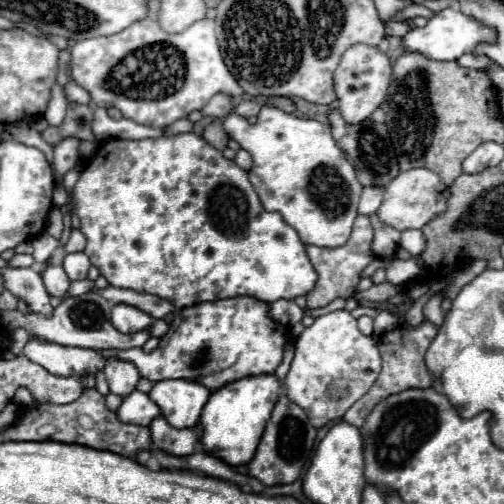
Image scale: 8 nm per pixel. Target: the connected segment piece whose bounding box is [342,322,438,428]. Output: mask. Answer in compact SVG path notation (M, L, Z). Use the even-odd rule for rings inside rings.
M424 322L414 330L406 330L406 328L398 326L396 330L384 334L382 340L378 342L378 350L382 354L382 372L380 372L378 380L374 382L374 386L344 414L342 420L360 428L364 424L366 416L370 414L370 410L382 398L398 394L398 392L402 392L406 388L430 388L432 386L432 376L430 376L430 372L428 372L428 368L424 364L424 356L426 356L426 350L432 344L436 334L438 334L438 330L436 330L436 326L432 322Z

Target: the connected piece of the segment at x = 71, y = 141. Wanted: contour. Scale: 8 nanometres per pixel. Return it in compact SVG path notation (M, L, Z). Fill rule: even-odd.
M64 138L60 144L54 146L54 162L52 162L52 170L54 170L54 178L60 184L64 174L72 168L76 168L80 164L80 142L78 138Z

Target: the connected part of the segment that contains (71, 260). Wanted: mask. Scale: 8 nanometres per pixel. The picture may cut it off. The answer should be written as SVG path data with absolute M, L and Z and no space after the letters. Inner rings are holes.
M74 252L74 254L66 254L64 258L64 270L68 274L68 278L74 280L84 280L88 276L88 268L90 268L90 260L84 252Z

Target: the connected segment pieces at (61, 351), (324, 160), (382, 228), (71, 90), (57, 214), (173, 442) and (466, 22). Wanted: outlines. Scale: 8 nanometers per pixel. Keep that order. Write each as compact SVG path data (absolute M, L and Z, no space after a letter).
M30 340L24 350L26 358L40 364L54 376L62 378L82 378L96 374L104 368L106 360L96 350L84 348L68 348L50 342Z
M262 106L256 124L250 124L246 118L238 114L228 114L222 120L222 128L232 140L236 140L246 152L250 152L254 164L252 170L248 172L248 178L254 190L258 192L262 206L268 212L278 212L284 218L284 222L298 232L304 244L336 248L348 242L354 220L358 216L358 200L362 194L362 184L356 180L356 172L342 154L342 150L338 150L332 138L332 128L328 124L286 114L272 106Z
M376 214L370 216L370 222L374 226L374 242L372 242L372 250L374 250L374 256L388 256L394 252L394 248L398 246L398 232L386 224L382 224L378 220Z
M68 82L68 86L64 88L64 92L66 92L66 98L72 100L72 102L78 102L78 104L90 104L92 102L90 94L82 86L78 86L74 82Z
M56 206L50 212L50 222L46 224L46 232L52 234L54 238L60 238L62 236L62 212Z
M158 416L150 424L152 446L170 454L170 456L190 456L198 442L196 432L192 428L172 428L162 416Z
M446 8L434 18L428 20L424 28L412 28L408 34L402 36L402 52L416 52L430 60L458 60L462 54L474 50L478 42L492 42L496 38L496 32L492 28L482 26L474 18L464 16L456 8Z

